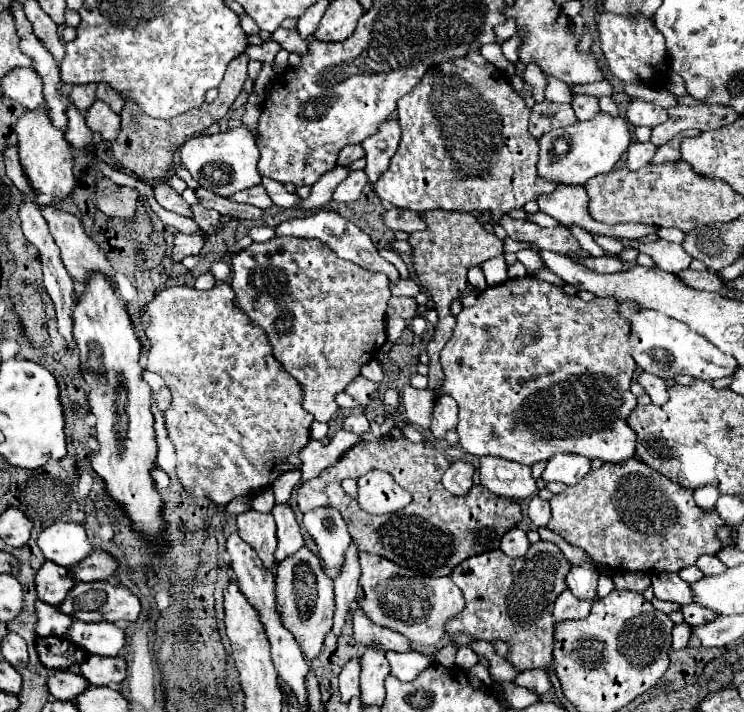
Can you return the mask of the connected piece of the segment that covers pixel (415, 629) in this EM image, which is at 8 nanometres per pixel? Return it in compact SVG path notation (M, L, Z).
M360 553L360 567L362 575L358 605L366 617L380 627L406 635L418 645L436 645L444 635L444 623L464 607L462 591L452 583L450 577L420 575L372 553Z

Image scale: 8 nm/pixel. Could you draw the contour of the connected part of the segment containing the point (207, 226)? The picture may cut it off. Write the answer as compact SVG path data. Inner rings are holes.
M190 205L190 211L192 211L192 219L198 223L200 229L204 229L208 235L212 235L218 227L218 221L220 221L220 213L218 211L212 211L212 209L206 209L202 205Z

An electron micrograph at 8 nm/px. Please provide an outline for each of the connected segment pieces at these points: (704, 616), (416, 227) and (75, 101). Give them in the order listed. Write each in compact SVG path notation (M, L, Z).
M684 605L680 609L684 613L684 621L690 625L690 627L696 627L696 625L704 625L706 621L712 621L716 619L716 613L712 609L704 609L702 605Z
M388 209L384 215L382 215L382 221L386 227L390 227L392 231L406 231L406 233L412 233L412 231L422 231L426 229L426 223L420 215L412 213L412 211L404 211L404 209Z
M88 83L88 85L80 85L80 87L72 87L70 99L72 99L72 105L80 113L84 113L94 103L94 99L96 99L96 85Z

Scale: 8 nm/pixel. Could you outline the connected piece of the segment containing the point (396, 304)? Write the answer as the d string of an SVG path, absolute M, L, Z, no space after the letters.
M392 297L388 303L388 315L386 315L386 333L388 341L396 341L400 333L406 329L406 323L410 323L416 317L416 301L412 297Z

